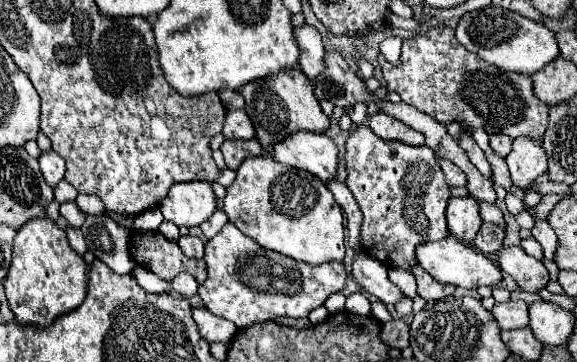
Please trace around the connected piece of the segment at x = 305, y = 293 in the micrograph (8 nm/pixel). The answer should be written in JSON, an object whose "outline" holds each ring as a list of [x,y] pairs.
{"outline":[[[230,222],[206,242],[204,262],[208,278],[198,286],[204,308],[234,322],[238,328],[280,316],[306,318],[314,308],[322,306],[330,294],[340,292],[346,282],[342,262],[324,262],[320,266],[296,262],[274,250],[264,250]]]}

